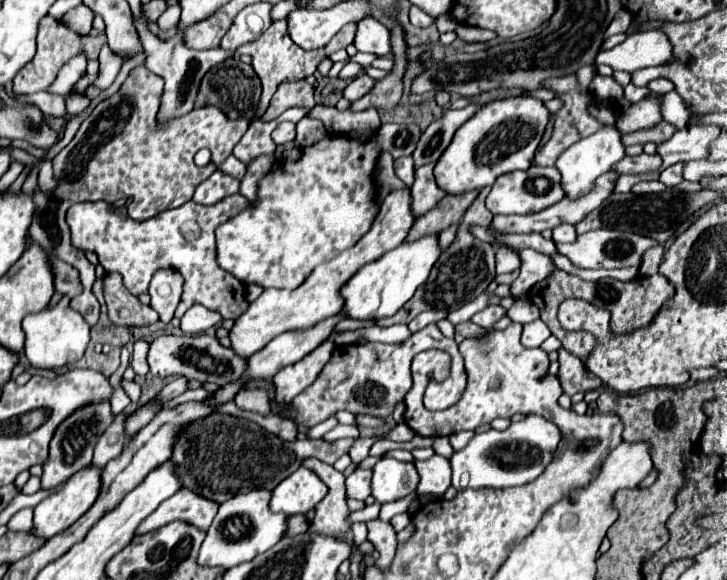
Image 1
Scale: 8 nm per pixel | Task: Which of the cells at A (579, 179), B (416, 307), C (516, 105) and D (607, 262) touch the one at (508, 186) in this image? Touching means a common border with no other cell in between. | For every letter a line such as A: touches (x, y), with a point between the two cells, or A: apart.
A: touches (559, 181)
B: touches (485, 203)
C: touches (510, 171)
D: apart

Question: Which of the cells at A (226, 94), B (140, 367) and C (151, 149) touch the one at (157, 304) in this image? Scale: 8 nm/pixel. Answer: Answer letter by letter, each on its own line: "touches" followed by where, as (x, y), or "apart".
A: apart
B: apart
C: apart

